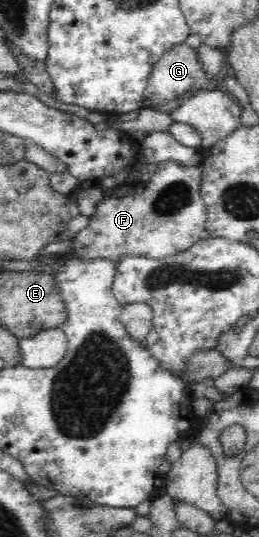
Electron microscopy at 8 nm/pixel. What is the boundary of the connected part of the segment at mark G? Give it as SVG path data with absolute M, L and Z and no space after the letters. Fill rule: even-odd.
M186 42L175 45L172 49L159 57L159 60L152 66L149 82L144 90L143 101L148 107L159 109L164 103L177 100L188 92L196 93L200 90L214 90L222 88L222 82L218 77L208 79L203 65L200 63L196 48L192 48Z

